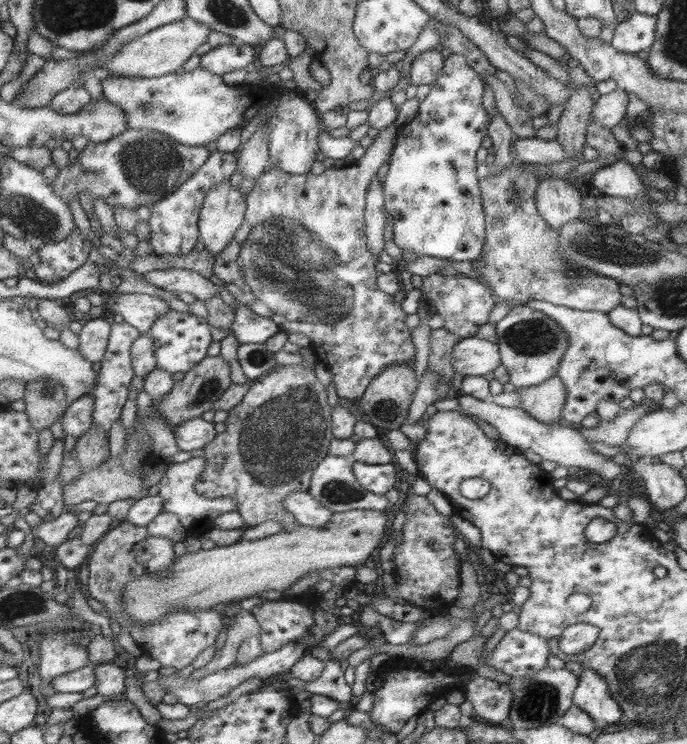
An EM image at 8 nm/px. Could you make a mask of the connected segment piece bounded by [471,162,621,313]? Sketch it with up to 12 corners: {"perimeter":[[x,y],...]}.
{"perimeter":[[536,166],[478,180],[497,301],[609,312],[619,286],[556,256]]}

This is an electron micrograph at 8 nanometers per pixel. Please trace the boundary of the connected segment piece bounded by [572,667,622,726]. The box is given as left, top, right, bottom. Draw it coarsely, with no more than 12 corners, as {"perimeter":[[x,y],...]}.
{"perimeter":[[581,668],[572,704],[599,726],[615,724],[620,707],[605,680]]}

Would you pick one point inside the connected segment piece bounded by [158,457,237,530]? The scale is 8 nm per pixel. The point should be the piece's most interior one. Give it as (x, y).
(176, 487)

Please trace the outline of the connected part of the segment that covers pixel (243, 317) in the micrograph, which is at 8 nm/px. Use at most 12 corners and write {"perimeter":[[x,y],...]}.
{"perimeter":[[237,302],[229,332],[240,344],[263,344],[277,323]]}

